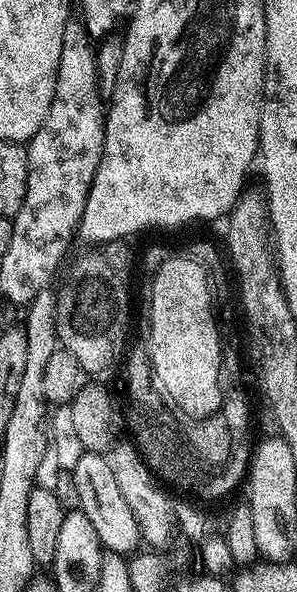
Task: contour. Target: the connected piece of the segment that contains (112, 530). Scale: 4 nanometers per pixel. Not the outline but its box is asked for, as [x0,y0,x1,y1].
[72,453,143,555]

